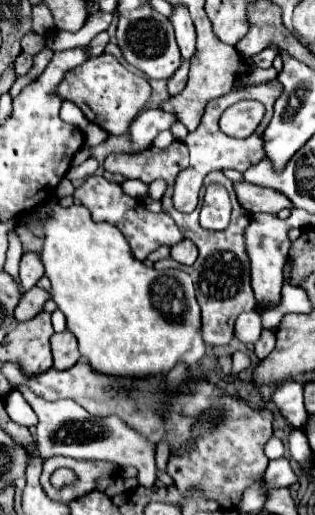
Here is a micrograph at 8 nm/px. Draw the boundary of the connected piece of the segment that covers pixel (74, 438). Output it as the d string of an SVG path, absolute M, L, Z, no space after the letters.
M16 387L24 399L34 407L38 415L38 451L42 459L48 459L52 455L66 455L74 459L100 459L110 461L120 467L132 465L138 469L138 483L144 487L152 487L156 481L156 463L154 453L156 445L142 437L142 433L128 427L122 419L116 415L110 417L94 417L84 407L80 407L74 401L44 401L38 399L28 387Z

